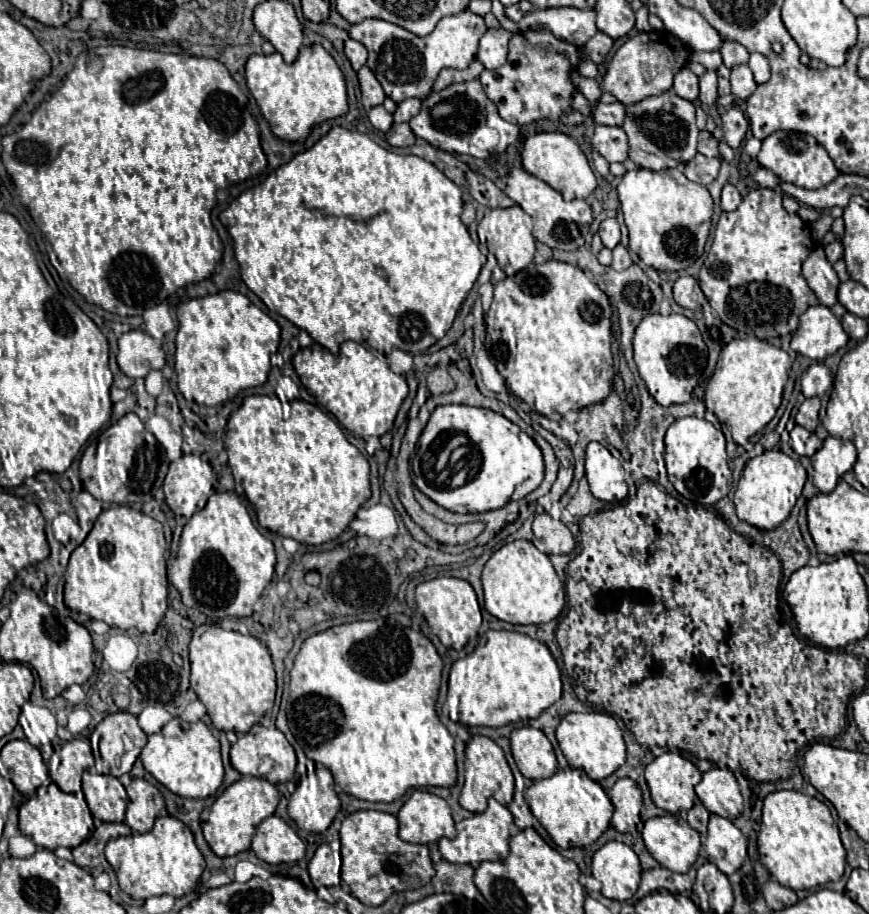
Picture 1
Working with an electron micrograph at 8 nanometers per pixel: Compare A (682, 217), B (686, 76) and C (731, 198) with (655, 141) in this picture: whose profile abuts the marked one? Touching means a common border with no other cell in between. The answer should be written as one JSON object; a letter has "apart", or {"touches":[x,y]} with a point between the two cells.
{"A":{"touches":[657,170]},"B":{"touches":[682,97]},"C":"apart"}

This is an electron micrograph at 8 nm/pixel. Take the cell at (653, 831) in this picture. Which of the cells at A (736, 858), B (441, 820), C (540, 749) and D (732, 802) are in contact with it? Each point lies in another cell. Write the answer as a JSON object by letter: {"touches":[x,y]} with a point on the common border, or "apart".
{"A":{"touches":[701,845]},"B":"apart","C":"apart","D":"apart"}

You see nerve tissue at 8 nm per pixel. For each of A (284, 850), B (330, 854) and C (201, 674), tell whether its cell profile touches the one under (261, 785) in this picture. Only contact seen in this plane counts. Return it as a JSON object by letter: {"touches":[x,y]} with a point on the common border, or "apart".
{"A":{"touches":[257,828]},"B":"apart","C":"apart"}

